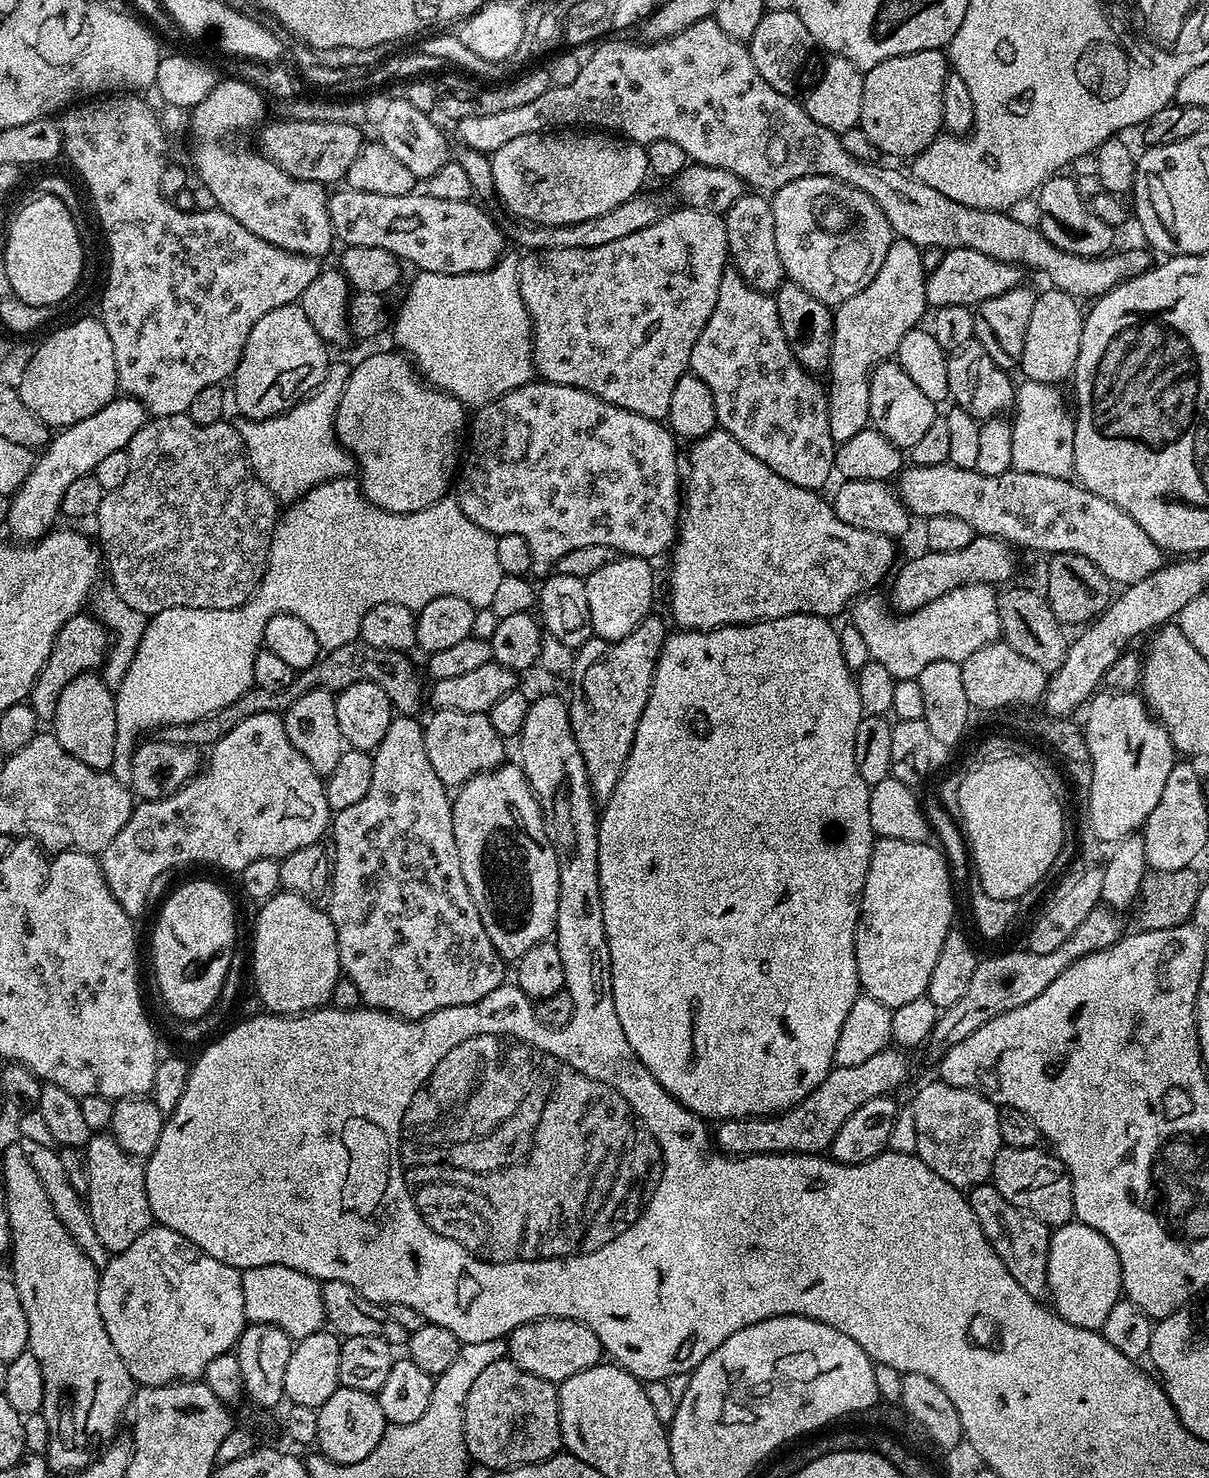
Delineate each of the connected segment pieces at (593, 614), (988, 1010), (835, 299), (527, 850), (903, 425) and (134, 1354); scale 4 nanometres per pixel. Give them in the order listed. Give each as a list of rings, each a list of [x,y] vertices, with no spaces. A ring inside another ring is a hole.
[[[621,555],[584,581],[593,633],[601,640],[626,638],[653,611],[652,568],[647,559]]]
[[[1097,906],[1086,914],[1078,930],[1058,946],[1058,950],[1050,950],[1050,954],[1034,954],[1027,950],[1021,952],[1000,952],[997,956],[988,956],[977,963],[973,976],[970,977],[970,987],[966,989],[966,994],[954,1002],[954,1006],[943,1009],[939,1013],[933,1030],[927,1038],[926,1049],[928,1056],[933,1062],[939,1061],[949,1048],[953,1048],[962,1038],[974,1034],[978,1026],[986,1026],[990,1018],[998,1018],[998,1014],[1006,1014],[1006,1010],[1018,1010],[1018,1006],[1026,1006],[1062,970],[1066,970],[1074,962],[1078,962],[1083,956],[1089,956],[1095,952],[1101,952],[1120,941],[1125,935],[1126,928],[1120,921],[1121,913],[1107,906]]]
[[[807,176],[782,186],[776,192],[771,193],[770,199],[774,210],[774,242],[778,246],[778,258],[782,258],[784,275],[791,283],[802,286],[802,290],[806,290],[806,294],[814,294],[814,298],[818,298],[818,302],[829,306],[839,306],[842,302],[854,298],[854,294],[866,290],[866,286],[870,286],[874,274],[878,274],[878,266],[882,266],[882,261],[886,258],[886,250],[890,250],[894,239],[890,222],[886,222],[886,214],[882,214],[878,202],[874,202],[874,198],[870,198],[870,194],[862,194],[862,190],[854,190],[846,182],[838,182],[829,176]]]
[[[505,762],[491,772],[472,776],[455,793],[452,821],[462,878],[466,878],[470,898],[474,898],[474,906],[478,906],[478,918],[482,918],[482,926],[486,926],[486,934],[490,934],[490,942],[494,942],[500,959],[518,961],[530,946],[538,946],[557,931],[558,918],[558,858],[544,829],[540,803],[524,769],[519,763]]]
[[[895,359],[886,360],[882,364],[877,364],[872,369],[870,382],[870,414],[868,419],[871,427],[886,434],[890,442],[894,442],[902,450],[911,450],[914,442],[918,442],[926,434],[930,422],[938,419],[937,401],[926,398],[918,386],[914,386],[914,381],[908,377],[906,370],[897,364]]]
[[[156,1224],[138,1234],[126,1250],[115,1253],[100,1272],[98,1314],[102,1314],[106,1334],[110,1334],[110,1342],[118,1350],[118,1358],[126,1362],[126,1370],[130,1370],[137,1385],[199,1381],[214,1358],[235,1349],[245,1330],[242,1272],[226,1266],[226,1262],[218,1262],[218,1258],[210,1258],[210,1254],[182,1238],[182,1234]]]

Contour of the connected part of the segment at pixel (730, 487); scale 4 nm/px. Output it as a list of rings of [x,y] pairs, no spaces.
[[[717,430],[706,434],[700,440],[691,441],[686,456],[686,487],[682,492],[682,511],[676,534],[676,542],[670,549],[672,569],[668,572],[668,604],[672,607],[672,616],[677,620],[679,627],[694,632],[708,632],[711,628],[725,628],[731,624],[755,624],[758,620],[773,620],[787,616],[823,616],[833,618],[855,596],[863,594],[867,588],[872,588],[884,575],[889,575],[893,567],[892,559],[896,556],[893,537],[883,536],[870,530],[858,530],[854,526],[846,526],[842,518],[834,511],[827,499],[820,497],[819,491],[802,486],[794,486],[794,482],[786,482],[766,462],[758,462],[750,450],[746,450],[730,435],[729,432]]]

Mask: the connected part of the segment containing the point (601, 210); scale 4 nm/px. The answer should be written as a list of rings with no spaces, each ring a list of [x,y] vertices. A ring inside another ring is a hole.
[[[545,130],[522,134],[522,138],[510,138],[506,146],[491,153],[490,159],[497,197],[501,201],[512,200],[511,215],[550,226],[586,222],[586,218],[606,214],[606,210],[614,210],[614,206],[622,206],[622,202],[637,195],[643,189],[640,187],[644,179],[650,176],[645,145],[604,130]]]

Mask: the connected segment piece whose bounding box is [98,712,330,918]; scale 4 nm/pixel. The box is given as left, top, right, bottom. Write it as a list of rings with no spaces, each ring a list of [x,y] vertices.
[[[270,712],[246,718],[212,745],[208,753],[206,763],[195,778],[174,794],[164,800],[137,803],[126,826],[118,830],[114,842],[99,853],[106,886],[110,888],[110,894],[114,894],[118,906],[122,906],[130,917],[139,918],[143,914],[152,883],[171,868],[180,868],[183,864],[213,864],[216,868],[238,874],[250,866],[250,862],[258,862],[258,858],[281,861],[294,854],[294,850],[302,850],[302,846],[321,843],[329,831],[330,809],[324,793],[324,780],[314,766],[290,746],[283,715]]]

